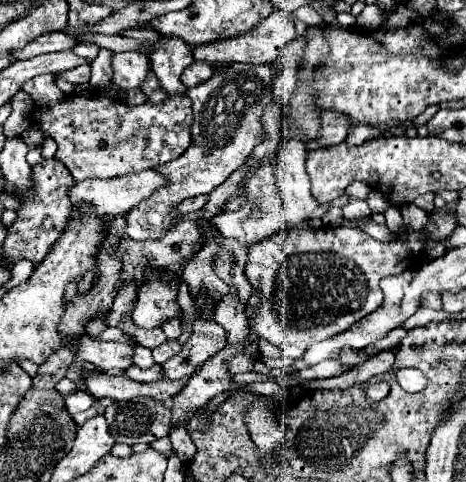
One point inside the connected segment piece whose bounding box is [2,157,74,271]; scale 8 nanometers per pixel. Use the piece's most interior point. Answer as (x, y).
(44, 212)

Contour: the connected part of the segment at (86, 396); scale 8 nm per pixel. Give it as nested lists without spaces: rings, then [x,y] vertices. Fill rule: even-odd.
[[[76,391],[76,395],[72,395],[72,397],[68,397],[66,399],[66,407],[68,407],[68,411],[74,415],[74,413],[80,413],[80,411],[86,411],[88,407],[92,407],[94,405],[94,399],[92,399],[92,395],[90,393],[86,393],[86,391]]]

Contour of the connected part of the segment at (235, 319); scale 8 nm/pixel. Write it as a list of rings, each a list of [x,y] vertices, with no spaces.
[[[230,291],[218,301],[214,321],[226,329],[228,343],[246,343],[246,313],[242,301],[236,297],[236,291]]]

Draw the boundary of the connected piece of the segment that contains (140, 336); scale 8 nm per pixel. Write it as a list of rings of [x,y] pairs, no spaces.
[[[124,319],[120,327],[122,327],[126,333],[134,335],[136,341],[138,341],[140,345],[150,347],[150,349],[162,345],[162,343],[168,339],[160,327],[154,327],[154,329],[142,329],[142,327],[136,327],[136,325],[132,323],[132,319]]]

